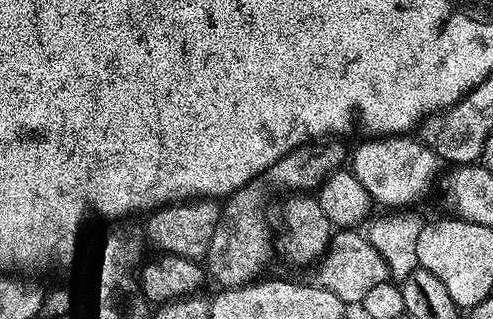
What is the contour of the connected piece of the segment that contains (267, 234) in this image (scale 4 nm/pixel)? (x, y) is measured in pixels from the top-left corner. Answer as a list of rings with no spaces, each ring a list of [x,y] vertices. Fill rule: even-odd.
[[[328,137],[322,141],[314,143],[305,143],[298,147],[296,151],[291,151],[285,157],[281,157],[281,161],[277,161],[268,171],[260,172],[259,176],[253,181],[249,181],[244,185],[243,190],[238,192],[235,211],[235,220],[230,220],[227,235],[227,271],[235,278],[234,282],[239,285],[246,285],[256,282],[264,274],[263,270],[271,263],[271,254],[276,254],[277,247],[273,242],[273,233],[271,237],[271,219],[267,216],[267,210],[271,207],[271,198],[274,195],[290,196],[292,193],[315,193],[323,186],[327,178],[335,171],[340,170],[348,162],[349,147],[343,144],[335,137]]]

